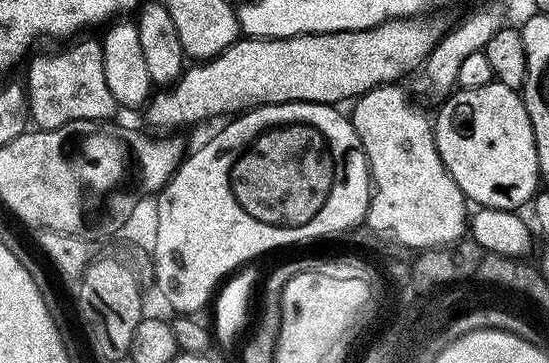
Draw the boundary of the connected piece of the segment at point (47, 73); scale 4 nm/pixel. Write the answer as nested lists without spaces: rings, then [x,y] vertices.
[[[83,41],[55,55],[32,56],[25,88],[29,98],[29,117],[42,132],[61,130],[81,121],[107,121],[119,113],[116,99],[105,76],[104,51],[96,41]]]

